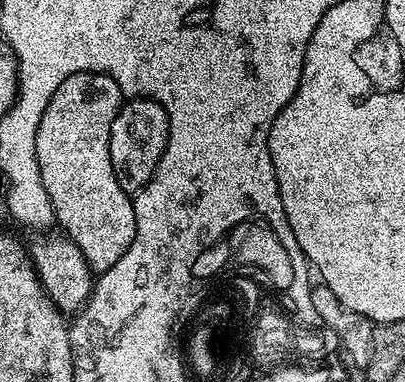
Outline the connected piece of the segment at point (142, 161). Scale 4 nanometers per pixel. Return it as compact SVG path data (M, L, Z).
M135 98L129 103L127 100L116 114L116 122L112 125L111 148L113 168L129 188L139 189L152 180L164 155L168 144L168 114L162 105L150 98Z

